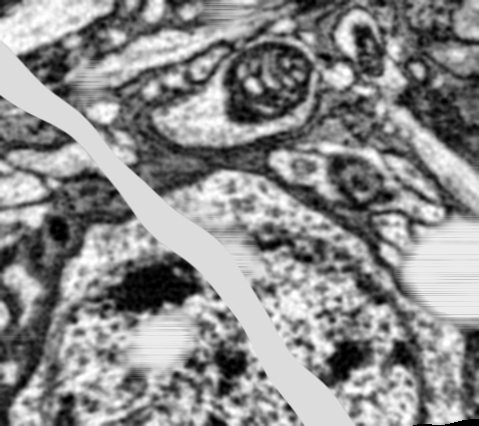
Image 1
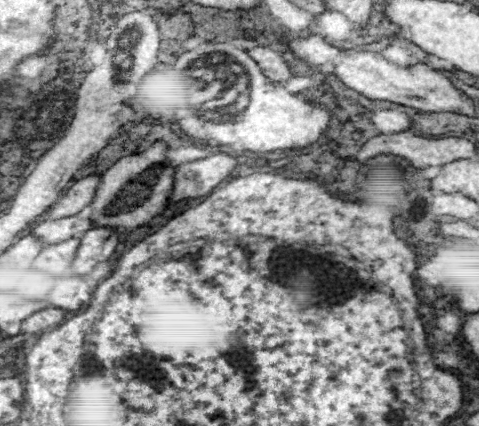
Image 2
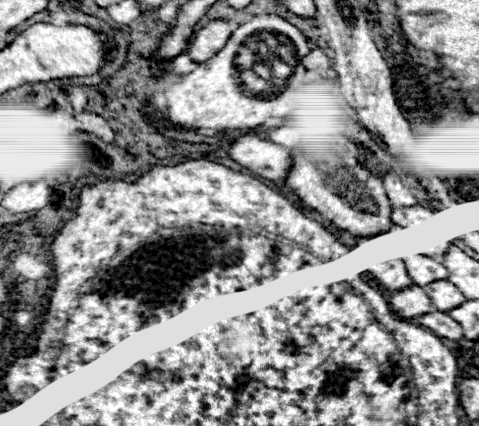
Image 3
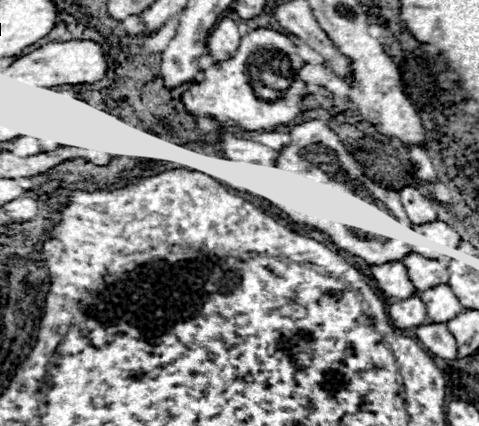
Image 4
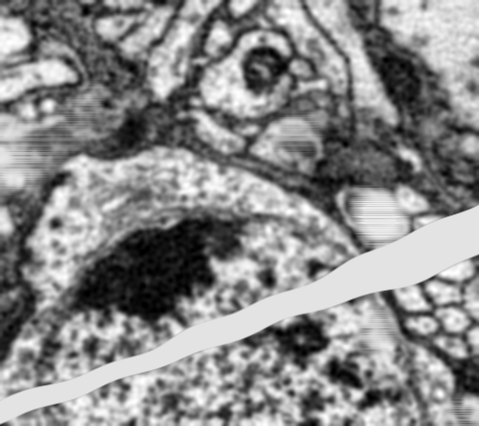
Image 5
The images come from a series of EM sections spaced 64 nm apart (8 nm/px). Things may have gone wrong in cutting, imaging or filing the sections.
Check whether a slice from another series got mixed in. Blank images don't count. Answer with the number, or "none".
none

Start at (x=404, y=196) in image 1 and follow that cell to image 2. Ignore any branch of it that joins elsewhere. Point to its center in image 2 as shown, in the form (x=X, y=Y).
(x=51, y=232)

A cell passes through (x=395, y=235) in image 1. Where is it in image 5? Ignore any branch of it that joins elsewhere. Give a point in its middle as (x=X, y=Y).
(x=409, y=295)

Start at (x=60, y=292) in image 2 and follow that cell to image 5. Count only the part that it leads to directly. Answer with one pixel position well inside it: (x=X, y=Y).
(x=417, y=325)

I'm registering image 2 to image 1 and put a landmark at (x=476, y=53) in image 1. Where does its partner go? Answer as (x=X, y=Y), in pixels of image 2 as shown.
(x=11, y=61)

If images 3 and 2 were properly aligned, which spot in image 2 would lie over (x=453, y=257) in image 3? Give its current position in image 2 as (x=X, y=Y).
(x=24, y=250)

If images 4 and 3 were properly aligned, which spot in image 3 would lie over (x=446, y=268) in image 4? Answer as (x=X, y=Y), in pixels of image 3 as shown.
(x=446, y=270)

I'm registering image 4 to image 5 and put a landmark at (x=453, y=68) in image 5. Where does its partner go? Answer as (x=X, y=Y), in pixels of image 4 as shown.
(x=468, y=65)

